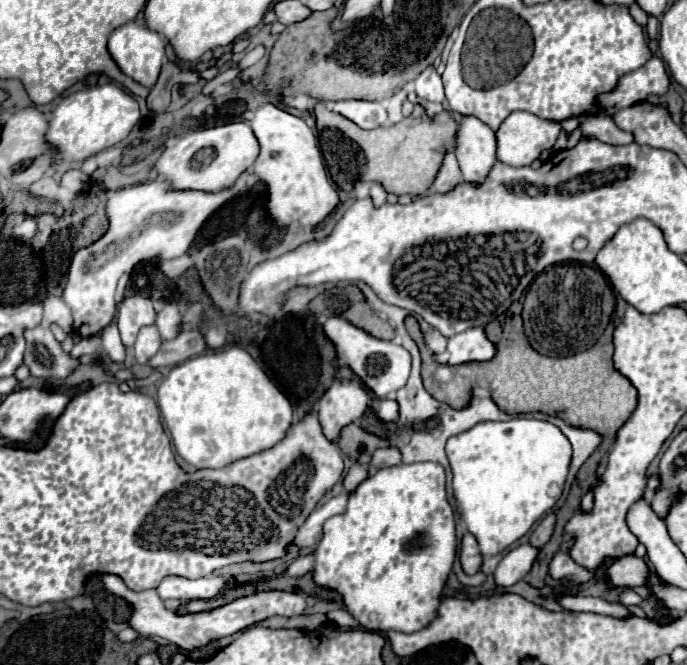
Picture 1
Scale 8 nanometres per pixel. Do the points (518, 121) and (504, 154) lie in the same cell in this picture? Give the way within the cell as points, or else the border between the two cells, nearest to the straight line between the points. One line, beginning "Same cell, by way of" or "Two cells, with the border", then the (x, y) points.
Same cell, by way of (518, 140)

